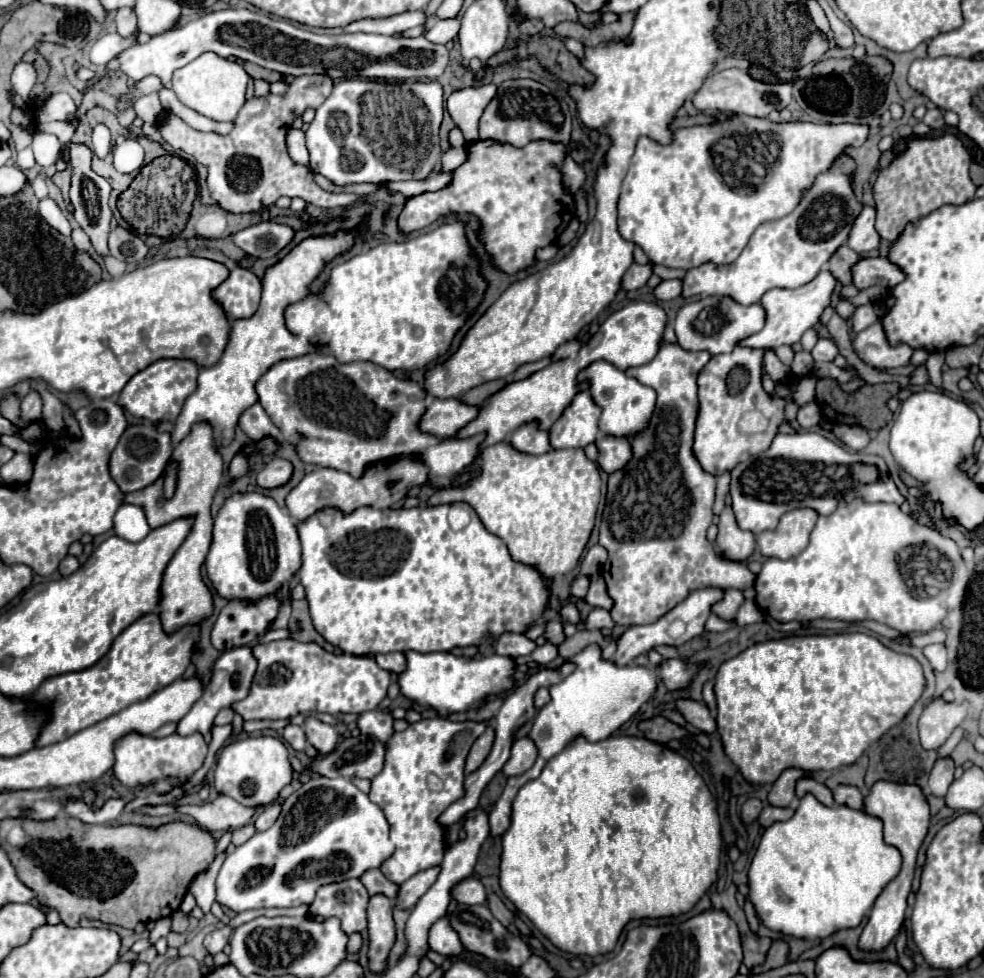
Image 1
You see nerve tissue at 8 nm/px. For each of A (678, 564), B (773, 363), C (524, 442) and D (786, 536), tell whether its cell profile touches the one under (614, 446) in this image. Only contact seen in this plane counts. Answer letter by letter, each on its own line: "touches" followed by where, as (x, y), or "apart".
A: touches (626, 462)
B: apart
C: apart
D: apart

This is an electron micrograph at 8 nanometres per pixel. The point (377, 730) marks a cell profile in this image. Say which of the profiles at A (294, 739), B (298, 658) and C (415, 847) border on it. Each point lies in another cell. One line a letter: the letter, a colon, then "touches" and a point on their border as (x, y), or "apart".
A: apart
B: touches (369, 709)
C: touches (390, 738)

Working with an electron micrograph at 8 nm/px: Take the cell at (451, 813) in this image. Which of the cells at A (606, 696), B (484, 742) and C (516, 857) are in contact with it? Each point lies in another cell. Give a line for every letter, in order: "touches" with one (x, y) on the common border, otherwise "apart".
A: touches (565, 675)
B: touches (488, 752)
C: apart

